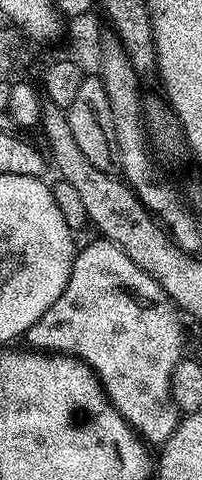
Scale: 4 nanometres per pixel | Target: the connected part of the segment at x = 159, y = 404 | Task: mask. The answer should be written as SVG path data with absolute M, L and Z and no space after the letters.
M99 240L89 245L88 248L75 253L72 272L68 276L68 284L64 288L64 292L60 292L60 300L56 300L56 304L52 304L52 308L48 308L48 312L44 312L44 316L40 316L40 320L25 334L24 338L25 341L30 341L27 343L31 347L39 348L46 352L65 352L81 359L82 362L87 362L94 369L95 374L98 375L99 380L102 382L102 387L106 389L106 395L110 398L110 402L121 412L126 422L134 427L147 443L153 444L155 442L155 444L161 444L169 438L171 432L174 431L180 421L180 411L170 398L170 376L172 368L176 366L179 358L183 357L184 350L182 350L182 334L173 313L175 314L175 311L172 309L171 303L155 278L148 276L136 264L132 264L132 260L128 260L128 256L124 256L124 252L120 252L120 248L116 248L116 244Z

